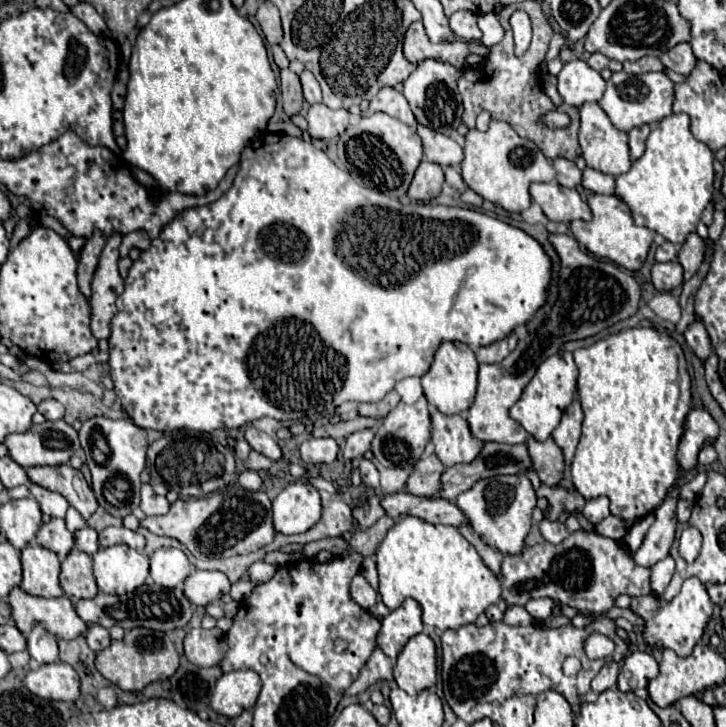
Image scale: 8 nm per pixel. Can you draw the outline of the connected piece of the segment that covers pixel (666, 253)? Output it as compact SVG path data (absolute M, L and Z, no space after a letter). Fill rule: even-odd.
M665 241L661 247L657 247L657 253L655 253L655 259L659 263L671 263L671 261L677 261L677 247L669 241Z

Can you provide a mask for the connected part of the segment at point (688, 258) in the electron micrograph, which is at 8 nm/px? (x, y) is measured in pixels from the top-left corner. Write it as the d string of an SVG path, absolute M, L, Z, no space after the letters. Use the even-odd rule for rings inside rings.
M691 233L683 243L683 247L679 249L679 263L685 269L685 279L691 279L697 273L703 261L703 253L705 253L705 241L697 233Z

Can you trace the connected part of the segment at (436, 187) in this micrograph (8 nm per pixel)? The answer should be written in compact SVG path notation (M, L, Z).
M421 161L407 195L415 201L431 201L439 195L443 181L445 181L445 175L441 165L431 161Z

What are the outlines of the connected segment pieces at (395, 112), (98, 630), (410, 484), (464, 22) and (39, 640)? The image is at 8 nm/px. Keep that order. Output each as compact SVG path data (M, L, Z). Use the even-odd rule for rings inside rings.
M381 87L379 93L371 99L369 111L371 113L375 113L375 111L387 113L391 117L401 119L409 127L415 127L415 123L417 123L415 117L413 117L413 113L411 113L411 107L409 107L405 95L399 89L395 89L395 87Z
M89 625L87 631L85 631L85 639L87 639L87 645L93 651L101 651L101 649L109 647L109 643L111 643L109 631L105 627L101 627L101 625Z
M427 455L419 459L413 467L413 473L407 479L407 493L417 497L439 497L441 493L441 475L447 467L439 461L437 455Z
M457 11L449 17L451 29L457 33L459 39L465 41L481 41L483 33L477 25L477 15L473 11Z
M37 625L29 637L27 637L27 651L37 663L57 663L59 661L59 649L57 649L57 637Z

